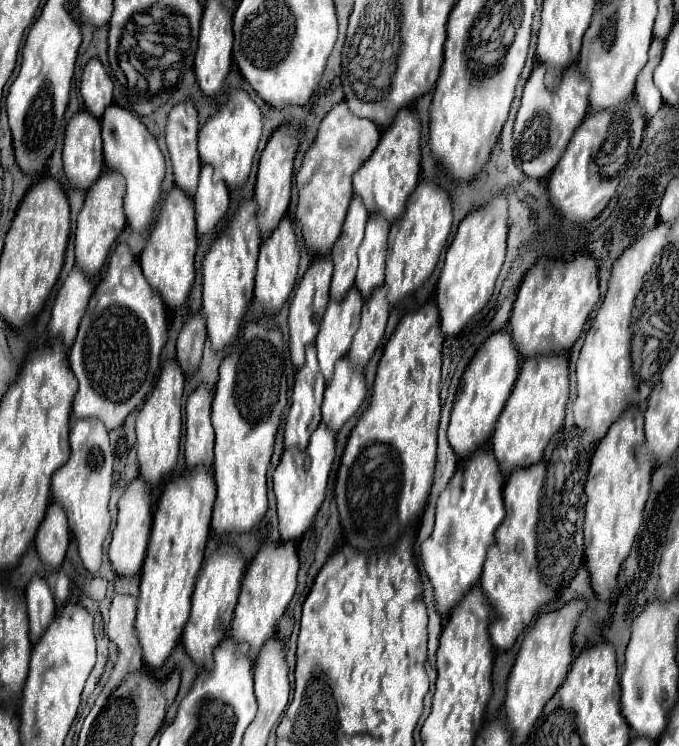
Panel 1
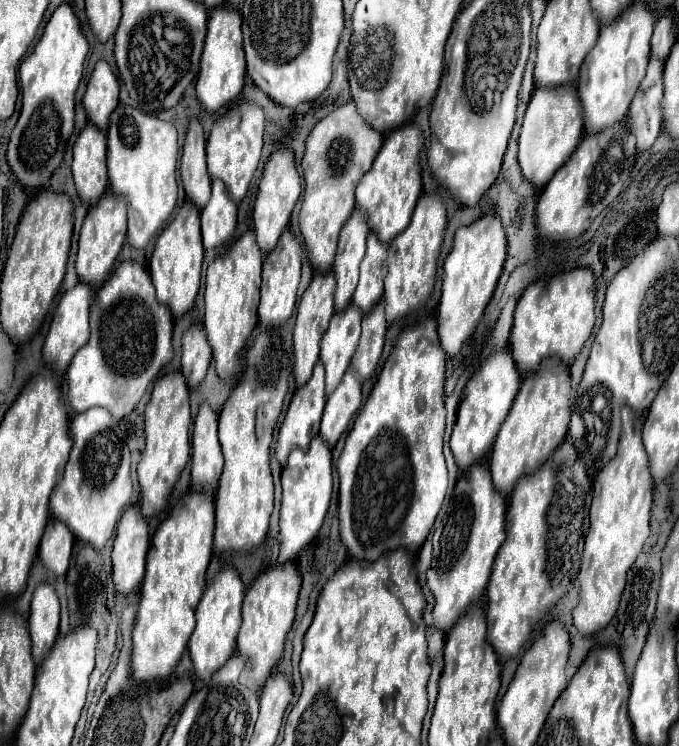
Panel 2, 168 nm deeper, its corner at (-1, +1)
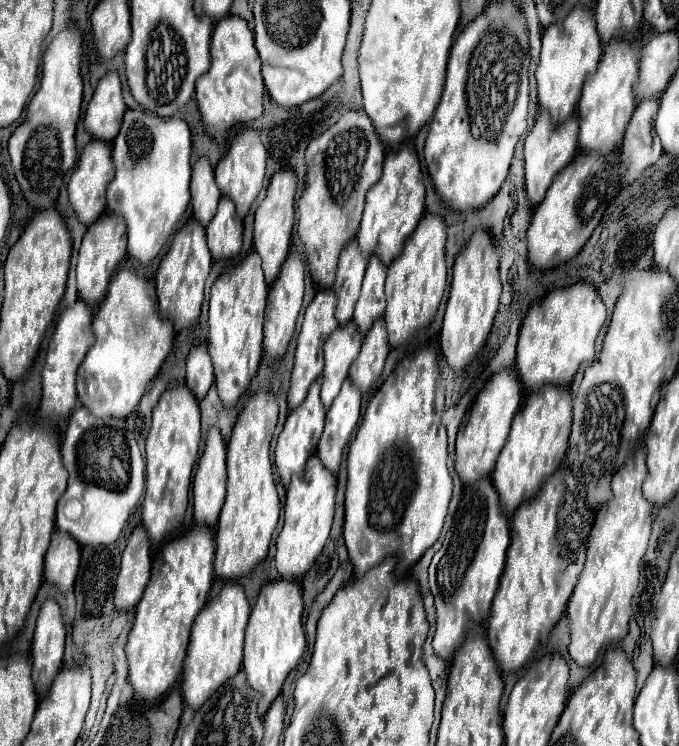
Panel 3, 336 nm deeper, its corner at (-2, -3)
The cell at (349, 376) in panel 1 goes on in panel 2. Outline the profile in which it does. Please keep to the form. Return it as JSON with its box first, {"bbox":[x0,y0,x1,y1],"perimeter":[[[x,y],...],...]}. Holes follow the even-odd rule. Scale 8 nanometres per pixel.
{"bbox":[319,368,361,448],"perimeter":[[[349,368],[325,404],[319,432],[325,444],[329,444],[331,448],[337,444],[341,434],[349,428],[359,406],[361,406],[361,382]]]}

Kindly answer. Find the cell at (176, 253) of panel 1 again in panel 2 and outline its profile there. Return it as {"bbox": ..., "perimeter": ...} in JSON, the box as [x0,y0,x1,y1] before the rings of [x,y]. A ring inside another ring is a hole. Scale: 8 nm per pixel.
{"bbox":[149,200,203,318],"perimeter":[[[185,200],[173,222],[161,232],[151,262],[149,272],[157,290],[157,300],[167,304],[175,318],[181,318],[193,304],[201,286],[201,264],[203,264],[203,244],[201,244],[201,226],[199,226],[199,208]]]}

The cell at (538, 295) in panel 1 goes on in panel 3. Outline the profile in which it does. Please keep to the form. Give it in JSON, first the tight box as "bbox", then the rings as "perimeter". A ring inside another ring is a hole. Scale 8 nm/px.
{"bbox":[516,280,606,392],"perimeter":[[[586,280],[554,290],[540,302],[532,302],[520,326],[516,352],[516,368],[522,384],[532,392],[544,384],[570,386],[578,366],[594,360],[594,342],[604,320],[606,308],[596,288]]]}

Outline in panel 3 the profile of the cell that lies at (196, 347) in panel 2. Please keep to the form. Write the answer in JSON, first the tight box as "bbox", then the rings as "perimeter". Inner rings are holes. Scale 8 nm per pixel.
{"bbox":[186,344,214,400],"perimeter":[[[204,344],[194,346],[186,360],[186,386],[194,392],[198,400],[202,400],[212,382],[214,382],[214,370],[208,348]]]}

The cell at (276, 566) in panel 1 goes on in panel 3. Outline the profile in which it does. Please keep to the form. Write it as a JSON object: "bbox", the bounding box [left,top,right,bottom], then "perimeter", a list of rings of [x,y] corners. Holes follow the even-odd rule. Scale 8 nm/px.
{"bbox":[242,580,306,716],"perimeter":[[[274,580],[264,584],[252,608],[252,614],[246,626],[242,668],[246,672],[248,684],[262,694],[262,700],[258,704],[260,716],[264,716],[272,700],[280,694],[280,688],[286,676],[304,654],[306,638],[302,628],[302,612],[304,612],[302,588],[296,580]]]}

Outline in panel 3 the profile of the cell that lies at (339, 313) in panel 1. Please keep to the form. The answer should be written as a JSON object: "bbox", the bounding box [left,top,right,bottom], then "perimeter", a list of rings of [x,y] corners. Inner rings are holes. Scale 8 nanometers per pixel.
{"bbox":[322,320,362,408],"perimeter":[[[350,320],[338,326],[324,344],[324,382],[322,382],[322,404],[330,408],[332,400],[338,396],[342,382],[348,378],[348,368],[356,360],[362,346],[362,332]]]}

